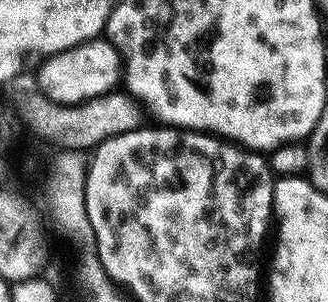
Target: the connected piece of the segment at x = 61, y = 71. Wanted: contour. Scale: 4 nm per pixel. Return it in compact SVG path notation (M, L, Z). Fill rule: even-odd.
M105 39L83 41L62 53L51 53L38 69L37 88L48 99L65 105L78 105L93 97L100 97L115 88L114 83L120 79L120 61L114 46Z

